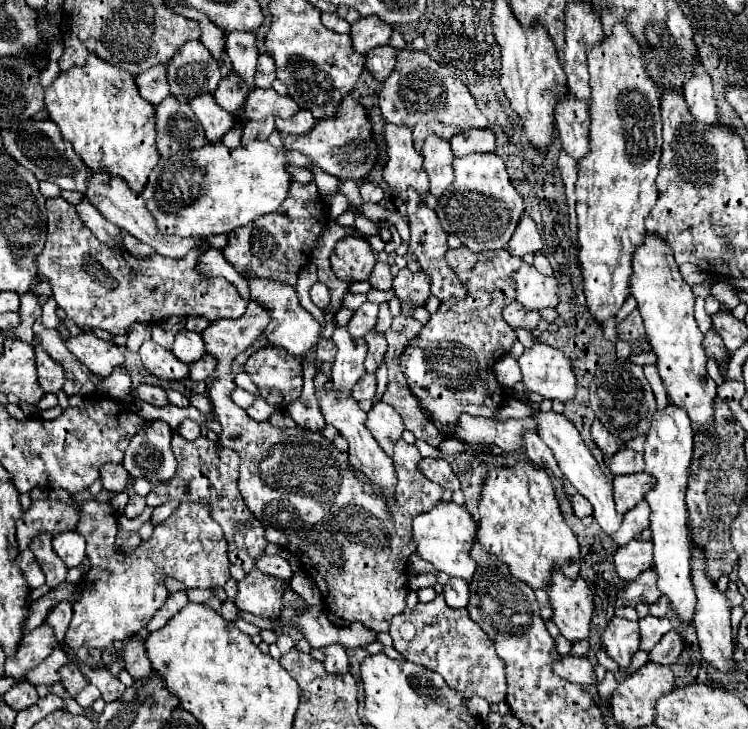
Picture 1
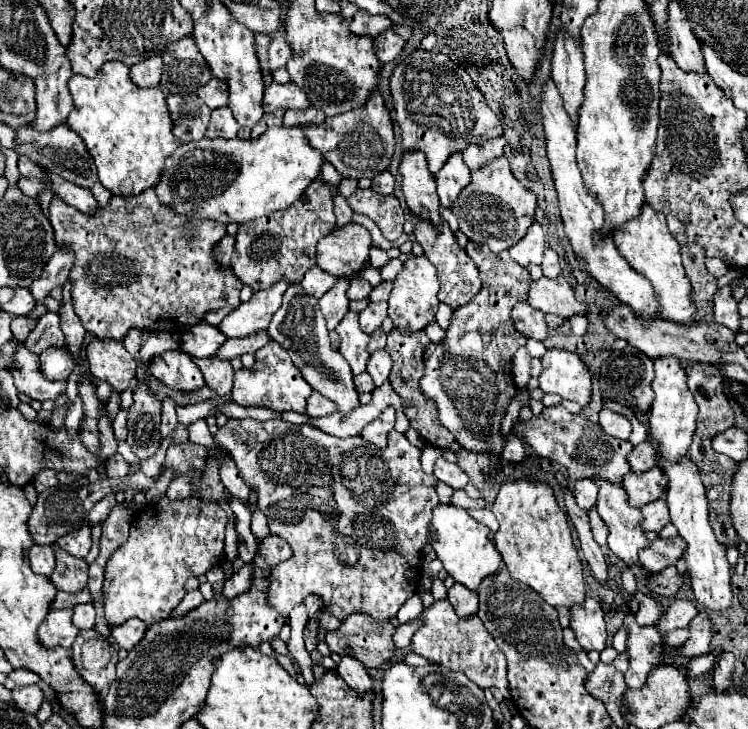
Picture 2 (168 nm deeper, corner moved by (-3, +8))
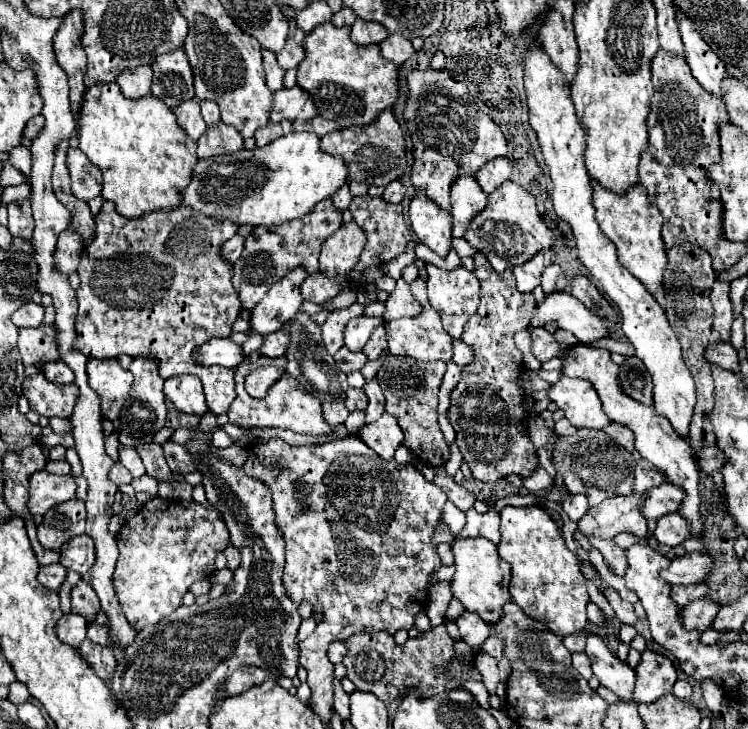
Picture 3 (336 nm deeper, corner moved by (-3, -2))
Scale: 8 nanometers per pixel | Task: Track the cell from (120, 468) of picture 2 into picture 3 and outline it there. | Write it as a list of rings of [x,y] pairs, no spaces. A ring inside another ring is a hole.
[[[115,462],[115,466],[113,466],[113,470],[109,472],[109,478],[117,484],[117,486],[123,486],[123,484],[131,484],[131,480],[133,480],[133,476],[129,474],[129,470],[123,466],[123,464],[119,464],[119,462]]]

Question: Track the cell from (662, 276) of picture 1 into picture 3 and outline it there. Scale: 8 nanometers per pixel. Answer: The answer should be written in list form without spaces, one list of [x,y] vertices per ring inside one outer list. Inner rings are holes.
[[[593,182],[593,206],[595,206],[595,218],[603,230],[605,236],[613,240],[617,246],[617,258],[619,262],[643,282],[643,286],[653,294],[659,296],[665,292],[663,274],[667,268],[667,248],[661,238],[661,226],[663,216],[661,212],[647,200],[645,188],[641,184],[633,186],[633,190],[627,190],[627,194],[619,196],[615,192],[609,192],[601,188],[597,182]]]

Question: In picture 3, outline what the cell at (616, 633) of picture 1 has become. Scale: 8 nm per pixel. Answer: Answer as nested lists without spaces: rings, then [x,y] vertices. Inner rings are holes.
[[[649,648],[641,652],[641,662],[635,666],[635,674],[637,674],[637,682],[635,682],[633,700],[643,704],[655,702],[657,698],[669,694],[671,686],[677,680],[675,664],[667,656],[657,654]]]

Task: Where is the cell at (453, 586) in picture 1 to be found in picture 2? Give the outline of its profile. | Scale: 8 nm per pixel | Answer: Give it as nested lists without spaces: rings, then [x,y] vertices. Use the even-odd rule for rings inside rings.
[[[455,584],[449,590],[449,602],[455,608],[457,616],[463,616],[463,618],[469,618],[469,616],[477,614],[477,608],[479,608],[477,594],[469,592],[463,584]]]

